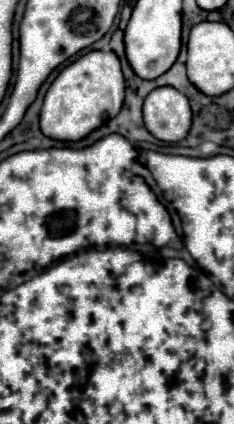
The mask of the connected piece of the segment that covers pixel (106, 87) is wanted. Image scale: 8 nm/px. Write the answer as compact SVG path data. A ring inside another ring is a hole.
M90 51L68 65L50 85L42 113L40 129L46 137L58 141L78 141L98 129L110 117L116 117L124 103L124 75L120 61L112 51Z

